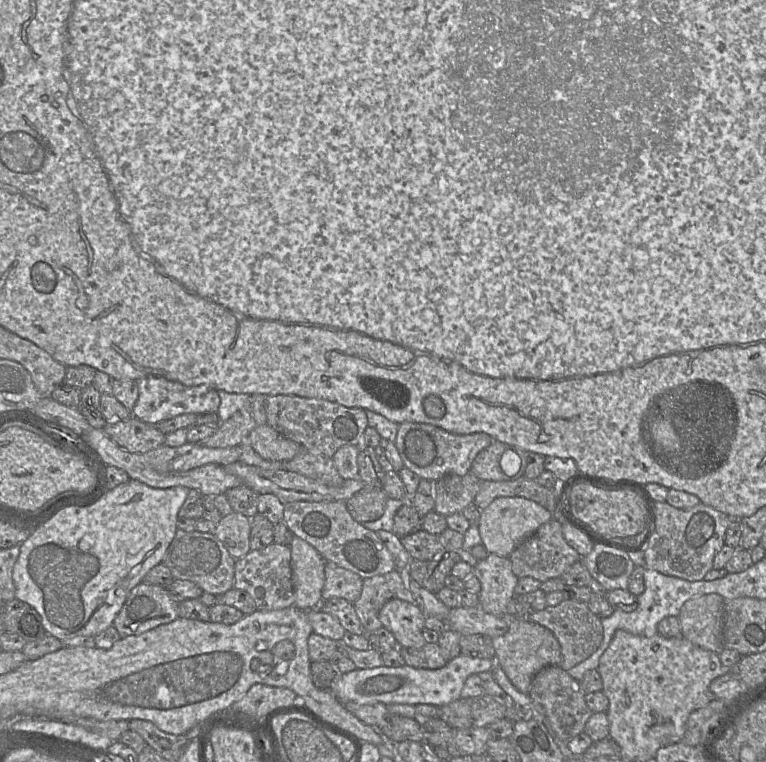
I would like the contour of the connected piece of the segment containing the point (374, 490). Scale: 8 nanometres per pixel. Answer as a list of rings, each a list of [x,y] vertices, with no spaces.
[[[365,486],[346,501],[346,506],[351,516],[363,524],[383,515],[388,498],[382,488]]]

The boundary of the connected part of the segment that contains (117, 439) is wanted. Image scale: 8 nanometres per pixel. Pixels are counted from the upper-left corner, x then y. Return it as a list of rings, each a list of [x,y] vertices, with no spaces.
[[[133,416],[127,420],[108,421],[103,431],[119,447],[134,454],[145,454],[160,447],[166,436],[156,426]]]

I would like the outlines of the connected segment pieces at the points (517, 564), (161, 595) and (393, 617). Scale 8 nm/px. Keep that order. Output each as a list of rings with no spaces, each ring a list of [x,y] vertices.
[[[552,518],[523,541],[510,554],[509,559],[513,572],[518,578],[532,577],[543,583],[549,579],[561,577],[571,565],[582,558],[565,540],[562,524]]]
[[[142,581],[128,594],[113,625],[121,637],[139,635],[177,619],[179,603],[165,587]]]
[[[388,600],[379,611],[379,620],[395,637],[398,647],[422,649],[426,615],[416,603]]]

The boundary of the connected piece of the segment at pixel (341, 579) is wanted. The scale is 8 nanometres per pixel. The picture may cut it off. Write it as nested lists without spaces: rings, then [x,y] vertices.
[[[333,562],[325,564],[325,584],[322,599],[343,598],[351,603],[358,600],[363,587],[363,579],[356,573]]]

